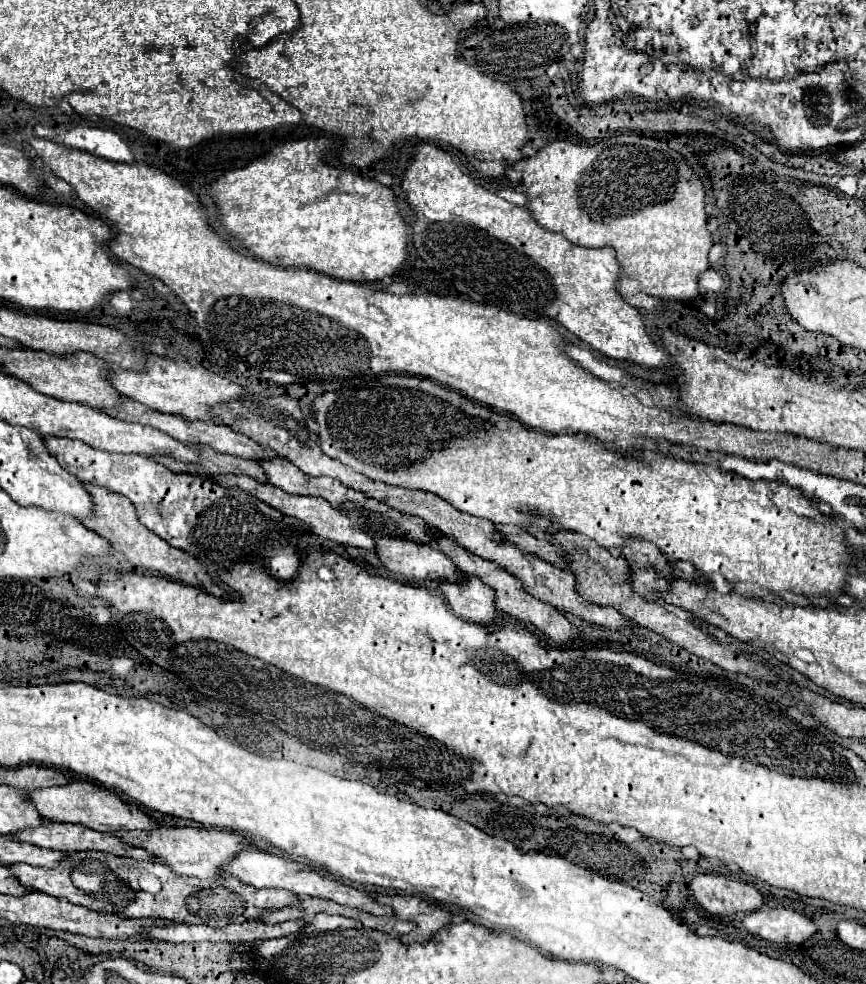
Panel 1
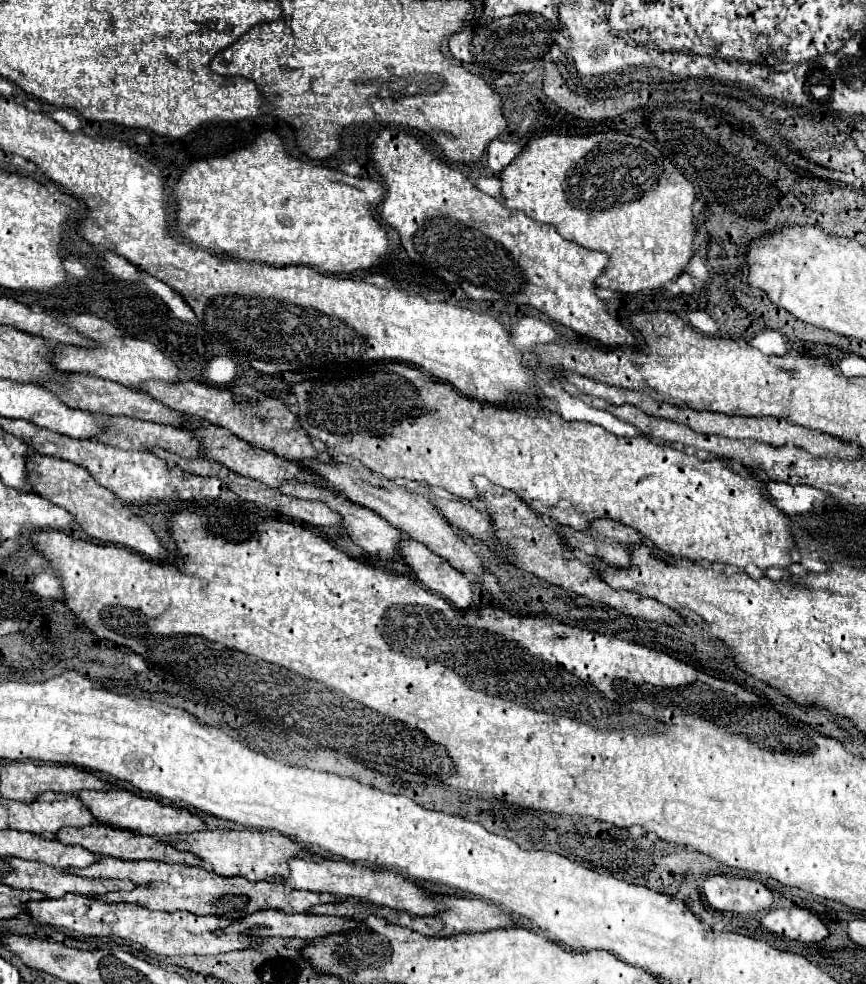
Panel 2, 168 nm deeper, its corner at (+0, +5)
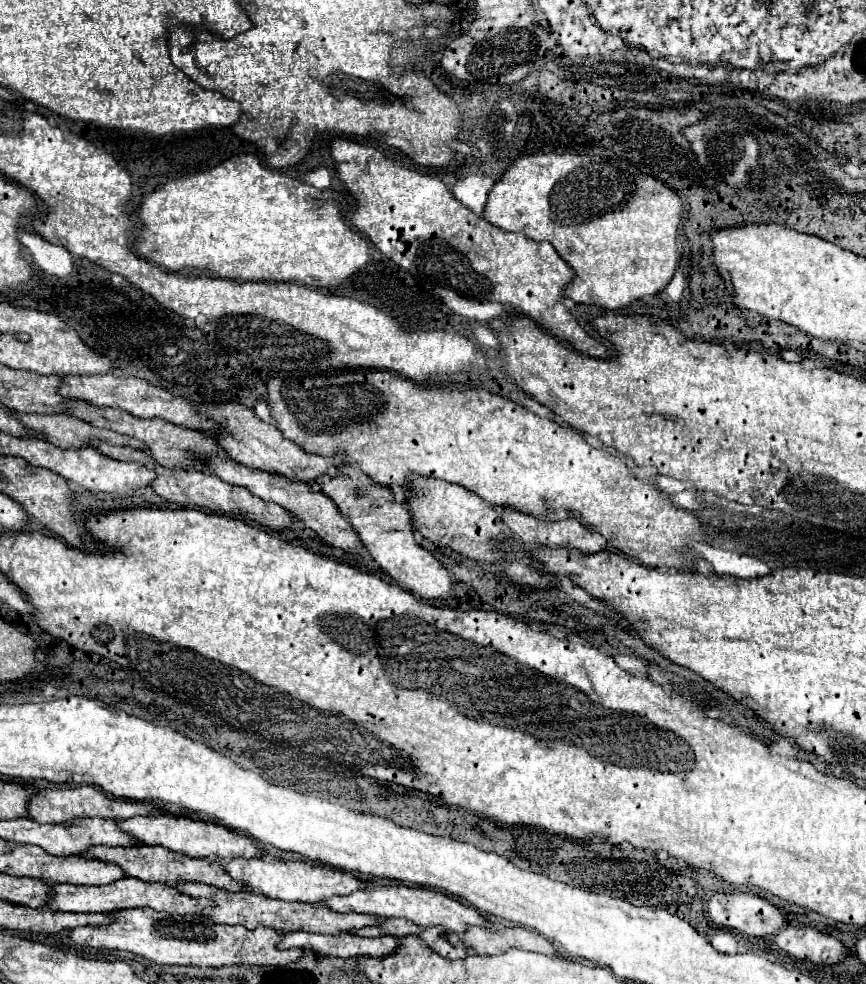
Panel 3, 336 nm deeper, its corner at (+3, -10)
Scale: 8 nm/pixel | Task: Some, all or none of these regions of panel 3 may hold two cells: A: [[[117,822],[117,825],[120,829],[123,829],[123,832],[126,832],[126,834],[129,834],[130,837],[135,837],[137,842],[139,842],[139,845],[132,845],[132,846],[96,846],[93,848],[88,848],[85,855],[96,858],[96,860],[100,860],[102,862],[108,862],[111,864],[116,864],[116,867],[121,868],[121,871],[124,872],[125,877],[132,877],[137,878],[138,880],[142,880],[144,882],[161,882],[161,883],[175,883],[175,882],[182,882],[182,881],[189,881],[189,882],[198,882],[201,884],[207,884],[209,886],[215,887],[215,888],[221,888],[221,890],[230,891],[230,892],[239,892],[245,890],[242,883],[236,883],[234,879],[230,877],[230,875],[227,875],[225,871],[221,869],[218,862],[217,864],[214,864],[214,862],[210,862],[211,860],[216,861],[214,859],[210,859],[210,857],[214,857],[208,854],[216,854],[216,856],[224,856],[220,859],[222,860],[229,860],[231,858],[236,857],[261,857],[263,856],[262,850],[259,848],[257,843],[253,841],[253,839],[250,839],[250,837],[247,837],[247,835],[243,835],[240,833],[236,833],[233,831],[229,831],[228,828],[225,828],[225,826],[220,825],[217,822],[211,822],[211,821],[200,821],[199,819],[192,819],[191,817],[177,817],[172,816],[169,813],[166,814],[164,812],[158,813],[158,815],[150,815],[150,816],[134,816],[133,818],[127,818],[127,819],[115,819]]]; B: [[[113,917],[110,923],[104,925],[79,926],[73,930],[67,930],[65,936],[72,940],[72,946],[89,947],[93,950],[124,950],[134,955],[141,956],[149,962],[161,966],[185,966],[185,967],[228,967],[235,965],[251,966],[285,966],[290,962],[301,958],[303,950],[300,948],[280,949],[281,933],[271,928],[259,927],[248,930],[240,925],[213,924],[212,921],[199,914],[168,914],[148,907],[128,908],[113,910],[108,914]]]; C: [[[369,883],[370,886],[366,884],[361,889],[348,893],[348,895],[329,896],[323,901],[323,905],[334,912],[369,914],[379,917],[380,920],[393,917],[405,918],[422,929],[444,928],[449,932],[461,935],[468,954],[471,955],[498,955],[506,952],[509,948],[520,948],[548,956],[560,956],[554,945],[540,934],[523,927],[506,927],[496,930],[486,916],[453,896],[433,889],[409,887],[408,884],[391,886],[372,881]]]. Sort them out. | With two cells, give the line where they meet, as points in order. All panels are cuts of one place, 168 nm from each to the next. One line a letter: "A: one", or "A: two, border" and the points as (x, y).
A: two, border (139, 845), (141, 843), (160, 845), (189, 857), (209, 858)
B: one
C: two, border (493, 928), (472, 925), (461, 935)

